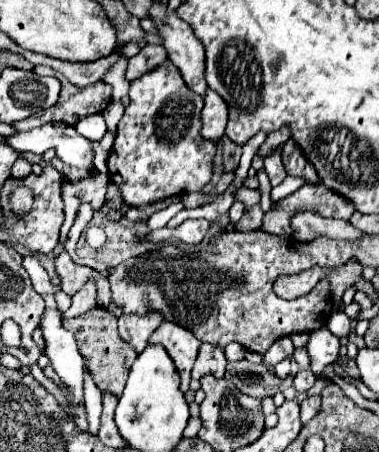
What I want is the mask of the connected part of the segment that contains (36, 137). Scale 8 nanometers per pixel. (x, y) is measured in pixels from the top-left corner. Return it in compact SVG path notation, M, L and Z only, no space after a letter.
M51 122L31 132L17 132L9 136L7 142L19 154L25 154L25 152L43 154L45 150L55 148L57 156L69 166L75 166L87 172L93 170L93 142L79 136L75 128L69 124Z

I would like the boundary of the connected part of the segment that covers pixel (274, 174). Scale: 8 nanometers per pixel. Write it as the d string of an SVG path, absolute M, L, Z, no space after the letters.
M277 150L273 156L267 156L265 158L265 170L269 174L269 180L271 180L271 186L277 186L283 182L285 178L285 168L281 164L281 152Z

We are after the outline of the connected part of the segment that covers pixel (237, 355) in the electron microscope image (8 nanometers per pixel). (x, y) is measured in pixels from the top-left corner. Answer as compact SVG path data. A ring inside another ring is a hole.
M231 342L231 344L227 344L225 346L225 356L227 356L227 360L229 362L233 362L233 360L241 360L241 358L245 358L245 346L243 344L239 344L239 342Z

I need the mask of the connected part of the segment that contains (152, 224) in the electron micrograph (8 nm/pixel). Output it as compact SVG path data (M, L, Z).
M178 201L166 209L154 213L147 221L148 228L152 231L166 226L169 220L183 210L183 208L183 203Z

